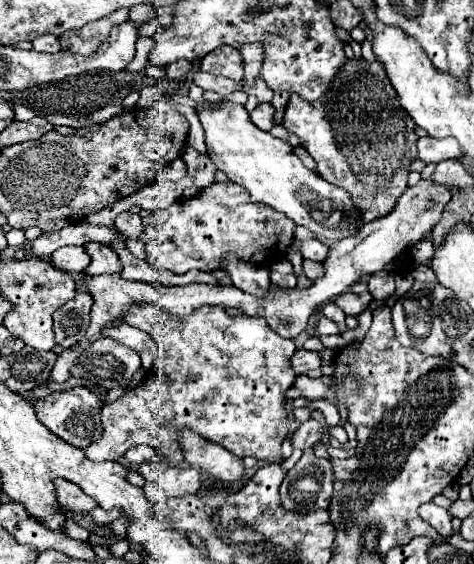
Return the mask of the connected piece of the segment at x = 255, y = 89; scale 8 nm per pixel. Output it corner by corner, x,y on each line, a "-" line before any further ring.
261,76
255,78
255,84
243,84
243,92
257,96
259,102
262,103
271,102
271,98
273,98
274,95
273,90
267,86
267,82
265,82

